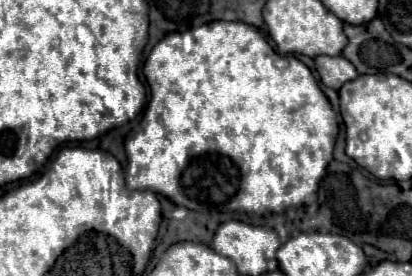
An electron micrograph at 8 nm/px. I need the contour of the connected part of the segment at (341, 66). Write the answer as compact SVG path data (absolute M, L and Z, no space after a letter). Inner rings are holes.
M315 57L315 69L319 73L319 79L333 89L341 89L343 83L355 79L359 73L353 69L351 61L345 61L345 57Z

